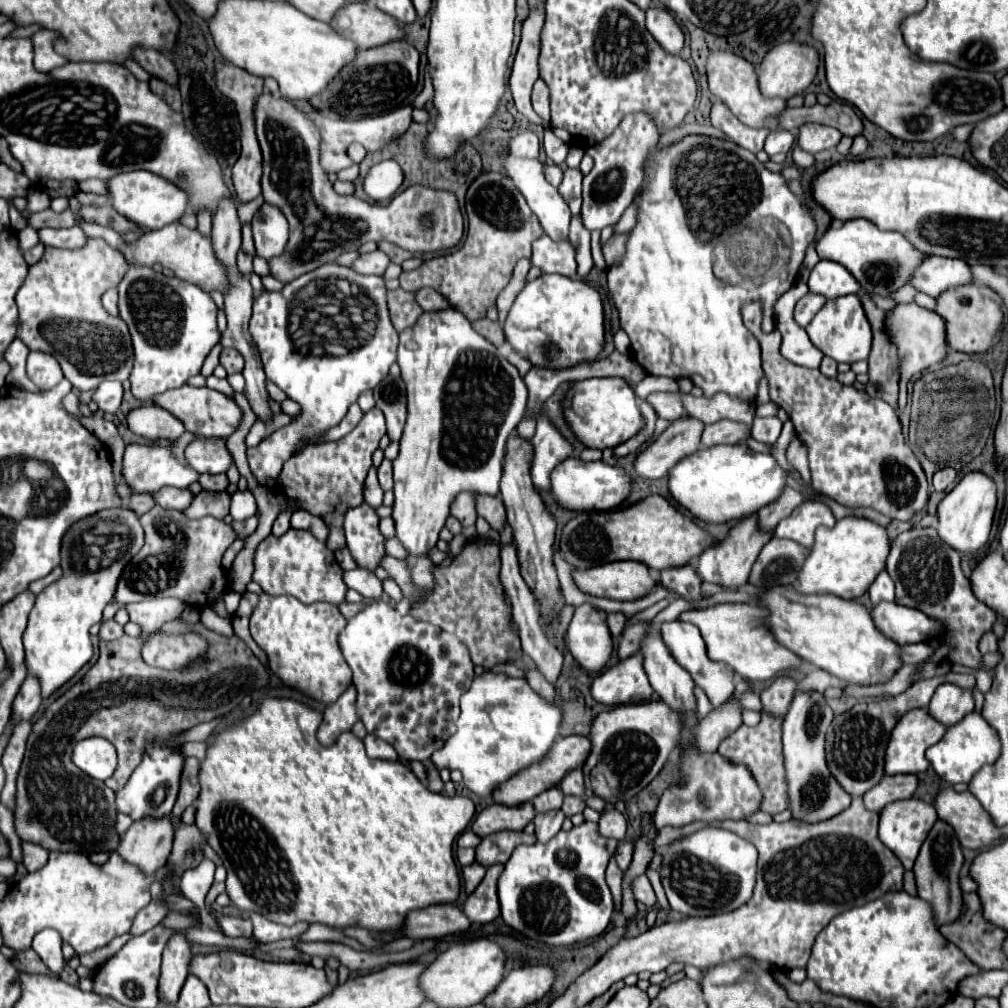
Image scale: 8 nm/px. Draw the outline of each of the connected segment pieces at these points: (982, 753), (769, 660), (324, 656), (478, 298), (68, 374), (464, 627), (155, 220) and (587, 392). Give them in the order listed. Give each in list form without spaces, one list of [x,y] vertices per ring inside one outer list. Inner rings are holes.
[[[972,712],[962,722],[950,726],[948,734],[938,744],[926,750],[926,758],[930,760],[932,768],[942,780],[946,780],[948,784],[960,784],[960,782],[970,782],[972,776],[982,766],[994,764],[998,752],[1000,752],[1000,742],[996,738],[996,732],[988,726],[988,722],[984,722],[984,718],[978,712]]]
[[[720,603],[708,606],[706,610],[688,610],[678,616],[678,620],[692,622],[700,628],[710,660],[728,664],[748,682],[774,680],[776,674],[784,674],[790,670],[800,672],[802,668],[802,660],[786,650],[766,628],[766,618],[768,610],[755,603]]]
[[[260,594],[258,606],[250,618],[250,632],[256,644],[266,652],[270,670],[286,684],[304,694],[328,704],[350,684],[350,668],[338,648],[338,634],[344,628],[344,616],[336,604],[314,602],[310,606],[298,602],[294,596]]]
[[[482,172],[476,176],[466,192],[466,214],[470,226],[460,250],[426,260],[420,268],[402,272],[398,280],[408,292],[434,288],[448,298],[452,308],[464,312],[464,316],[472,322],[482,318],[486,308],[496,302],[496,296],[512,278],[516,260],[530,256],[532,242],[538,240],[544,230],[520,190],[514,186],[512,178],[502,172]]]
[[[90,238],[86,246],[76,250],[46,248],[42,260],[30,266],[16,294],[20,312],[16,336],[30,350],[54,354],[64,366],[64,378],[80,392],[96,390],[104,380],[124,382],[130,376],[132,342],[128,328],[100,304],[100,296],[118,286],[124,270],[128,270],[128,262],[120,250],[102,238]]]
[[[466,544],[466,548],[452,560],[448,568],[436,566],[436,590],[416,614],[414,618],[422,622],[436,624],[438,628],[452,632],[462,644],[466,644],[472,662],[476,666],[486,666],[488,670],[498,664],[506,662],[510,658],[518,658],[520,654],[520,638],[510,630],[510,608],[504,604],[502,588],[500,588],[500,556],[496,562],[496,552],[500,550],[496,544],[492,546],[474,546]],[[486,650],[488,650],[488,662],[486,662]]]
[[[148,170],[118,174],[116,178],[108,180],[108,190],[114,198],[114,210],[118,214],[124,214],[128,220],[142,224],[150,230],[158,230],[158,228],[164,228],[166,224],[180,220],[186,214],[188,200],[190,200],[188,194],[180,186]]]
[[[586,378],[570,388],[572,408],[566,404],[566,420],[574,434],[588,448],[616,448],[634,438],[644,428],[644,418],[638,410],[634,388],[624,378]]]

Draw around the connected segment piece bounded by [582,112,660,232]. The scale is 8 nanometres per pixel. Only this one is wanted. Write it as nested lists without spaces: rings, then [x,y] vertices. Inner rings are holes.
[[[638,112],[622,118],[620,126],[614,130],[610,138],[604,142],[586,148],[586,152],[594,158],[594,168],[588,176],[584,176],[584,202],[582,202],[582,224],[586,230],[602,230],[620,220],[624,210],[632,204],[632,198],[642,182],[642,168],[648,150],[656,148],[660,138],[660,130],[652,120],[652,114]]]

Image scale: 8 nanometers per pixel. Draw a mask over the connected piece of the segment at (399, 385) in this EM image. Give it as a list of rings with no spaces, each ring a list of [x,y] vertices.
[[[388,374],[380,386],[374,388],[376,408],[384,412],[388,436],[392,442],[400,442],[406,424],[406,384],[400,376]]]

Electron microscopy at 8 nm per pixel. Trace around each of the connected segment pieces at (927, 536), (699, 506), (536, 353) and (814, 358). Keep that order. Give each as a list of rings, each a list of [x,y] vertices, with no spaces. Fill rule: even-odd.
[[[916,526],[914,530],[902,532],[894,538],[890,556],[886,560],[886,572],[896,584],[896,604],[922,610],[924,614],[944,622],[944,636],[930,640],[930,644],[938,646],[944,642],[952,646],[952,664],[982,670],[982,654],[978,650],[978,642],[986,632],[992,630],[998,616],[974,596],[970,580],[960,570],[960,556],[956,550],[944,546],[934,528]]]
[[[712,446],[698,450],[692,458],[676,464],[670,474],[670,492],[678,504],[708,522],[742,520],[780,498],[786,488],[788,470],[772,454],[742,446]]]
[[[542,274],[528,282],[516,296],[504,322],[504,336],[512,348],[534,366],[572,366],[590,360],[604,344],[600,294],[588,282],[558,274]]]
[[[798,280],[792,284],[792,288],[780,296],[780,302],[776,302],[776,328],[782,334],[782,346],[780,346],[780,354],[804,368],[818,368],[820,360],[822,360],[822,352],[810,342],[808,334],[804,328],[796,326],[792,312],[796,302],[808,294],[808,286],[804,280]]]

